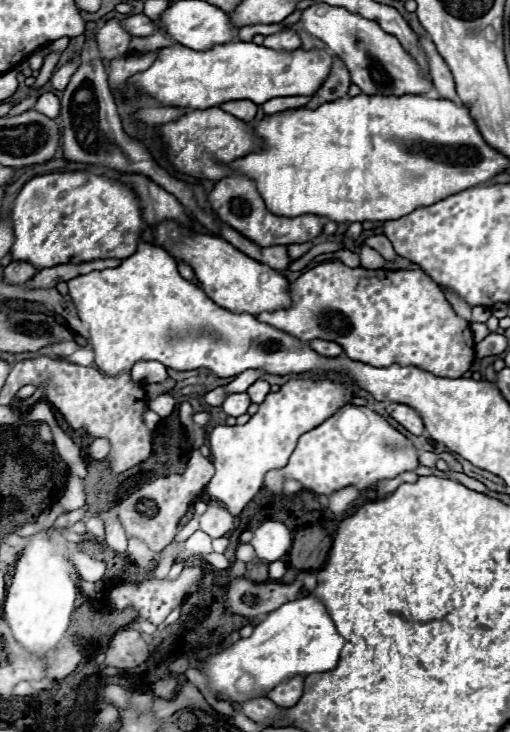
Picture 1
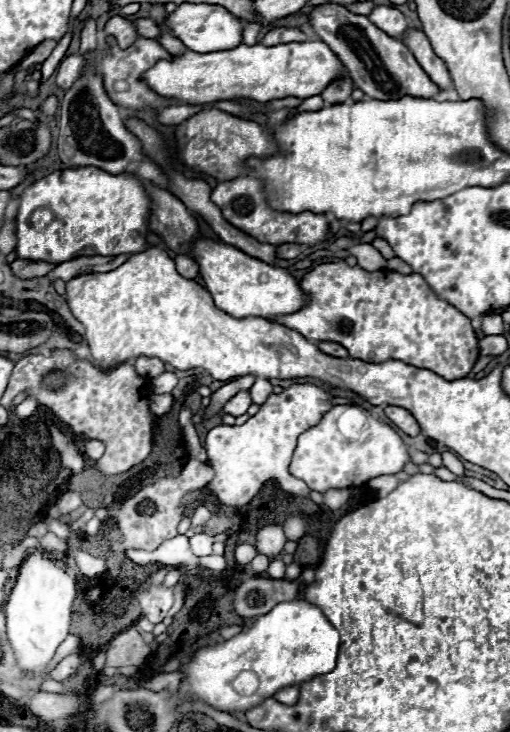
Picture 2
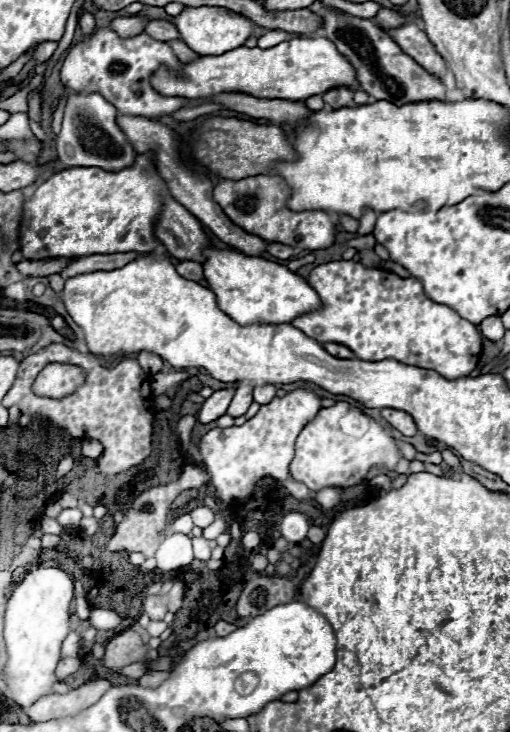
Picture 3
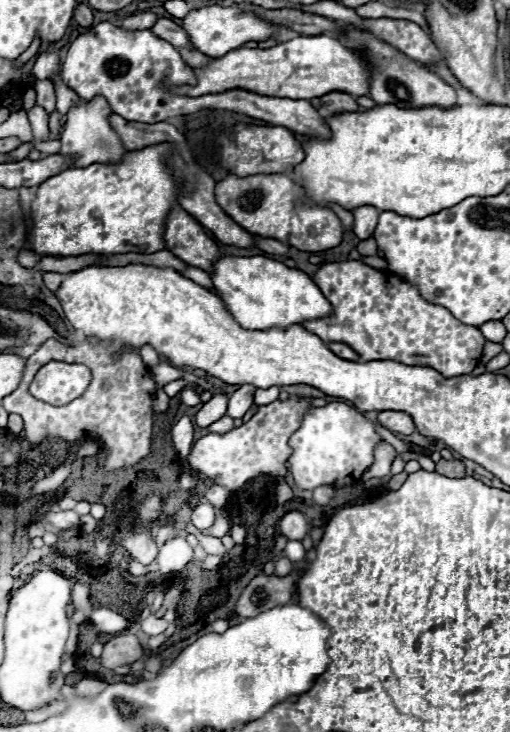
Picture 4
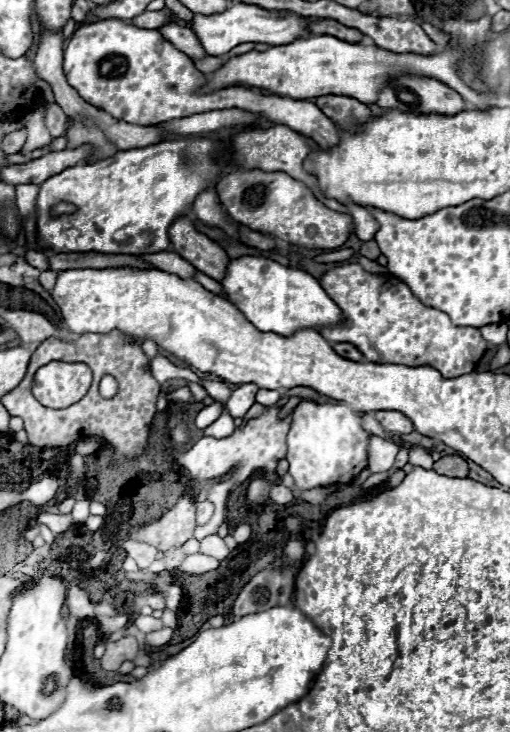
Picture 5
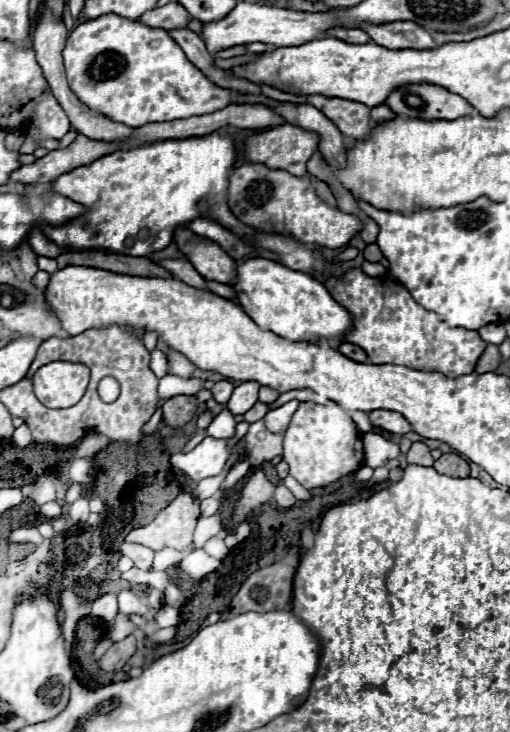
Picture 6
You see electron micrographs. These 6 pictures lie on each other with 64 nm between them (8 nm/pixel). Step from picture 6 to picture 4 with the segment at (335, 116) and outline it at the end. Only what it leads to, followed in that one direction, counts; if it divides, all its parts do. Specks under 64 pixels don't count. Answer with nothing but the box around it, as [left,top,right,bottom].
[320,92,360,116]

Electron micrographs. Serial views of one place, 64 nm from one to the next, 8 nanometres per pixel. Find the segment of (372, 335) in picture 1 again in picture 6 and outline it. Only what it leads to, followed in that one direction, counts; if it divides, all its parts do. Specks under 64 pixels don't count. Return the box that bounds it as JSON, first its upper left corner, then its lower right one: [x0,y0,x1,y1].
[324,268,488,378]

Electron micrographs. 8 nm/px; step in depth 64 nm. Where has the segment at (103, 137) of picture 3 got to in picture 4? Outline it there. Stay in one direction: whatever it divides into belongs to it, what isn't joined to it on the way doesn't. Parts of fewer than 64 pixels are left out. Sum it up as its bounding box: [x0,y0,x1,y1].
[60,98,128,168]

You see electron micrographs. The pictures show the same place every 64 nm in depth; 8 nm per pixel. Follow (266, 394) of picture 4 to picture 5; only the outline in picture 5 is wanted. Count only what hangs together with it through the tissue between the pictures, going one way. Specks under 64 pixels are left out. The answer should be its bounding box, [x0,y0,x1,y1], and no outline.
[256,390,280,406]

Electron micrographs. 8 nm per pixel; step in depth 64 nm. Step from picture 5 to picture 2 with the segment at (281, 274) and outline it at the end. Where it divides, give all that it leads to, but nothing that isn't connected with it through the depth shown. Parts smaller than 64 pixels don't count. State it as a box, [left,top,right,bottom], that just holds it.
[188,238,306,318]

